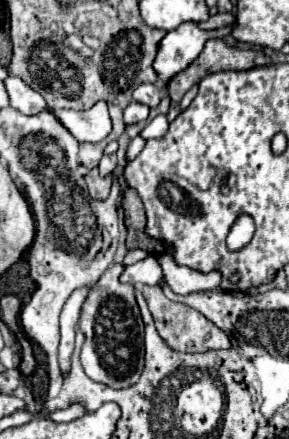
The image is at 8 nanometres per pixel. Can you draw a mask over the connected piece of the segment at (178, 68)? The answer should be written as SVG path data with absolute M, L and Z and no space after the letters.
M182 24L180 28L166 32L166 36L158 44L158 52L154 58L154 70L160 78L160 82L166 84L180 74L196 56L202 52L206 40L212 38L224 38L231 34L234 24L222 27L218 30L200 30L198 24Z

